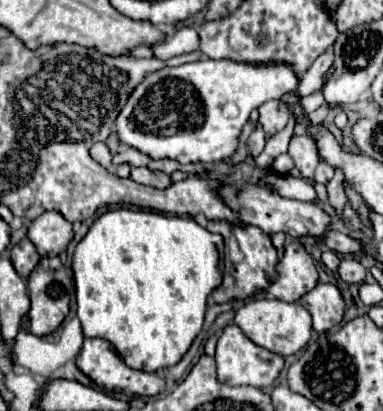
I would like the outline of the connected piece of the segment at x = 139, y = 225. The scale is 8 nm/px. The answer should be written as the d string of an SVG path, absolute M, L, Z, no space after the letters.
M114 209L100 215L78 243L72 259L78 319L84 337L100 337L114 345L132 369L156 373L176 365L202 331L206 299L222 283L224 243L220 235L200 227L193 217L156 211Z

